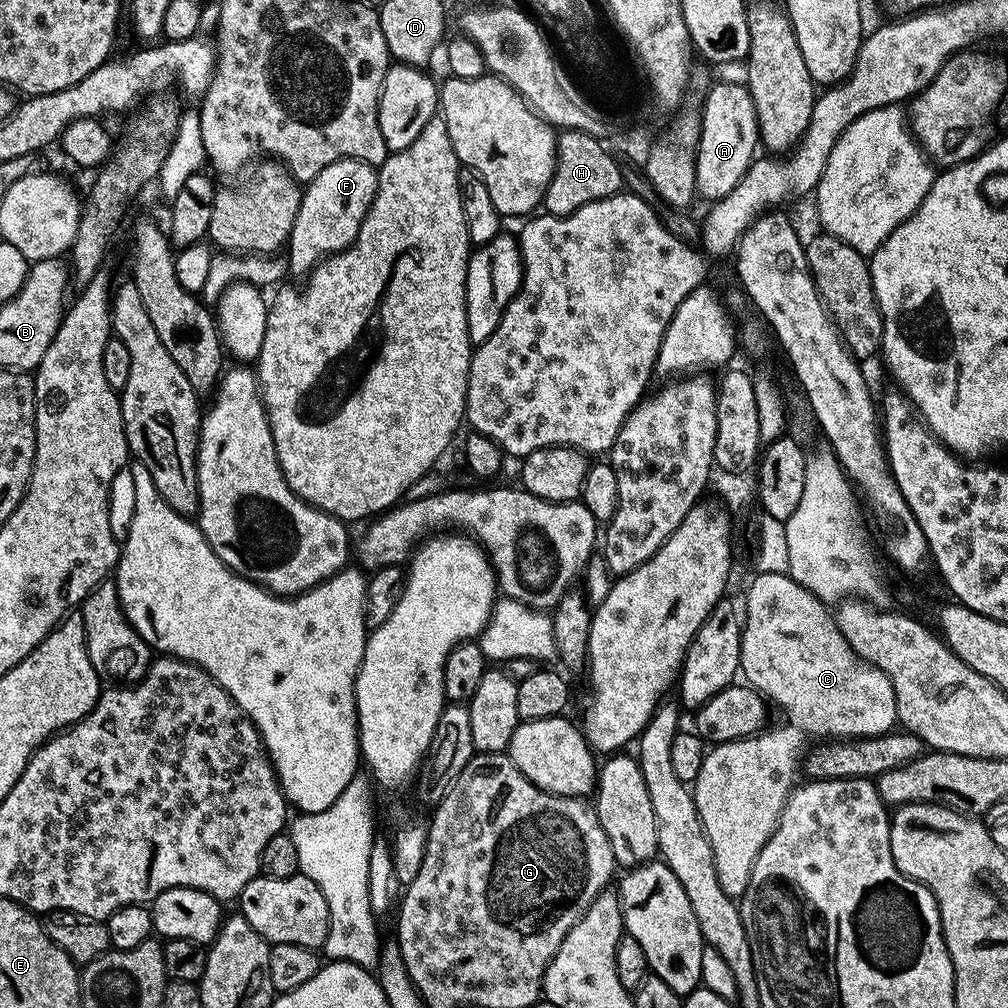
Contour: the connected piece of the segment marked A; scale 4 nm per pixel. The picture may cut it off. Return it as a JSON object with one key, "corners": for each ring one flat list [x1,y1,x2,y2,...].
{"corners":[[720,82,709,90,700,117,695,162,696,193,703,200,715,202,733,190,757,155,756,148,760,144,757,114,752,96,743,83]]}

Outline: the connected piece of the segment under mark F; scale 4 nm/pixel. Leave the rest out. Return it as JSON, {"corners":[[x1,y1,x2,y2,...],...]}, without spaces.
{"corners":[[339,160,330,162,318,178,303,185,298,218,294,218,286,245,287,271,291,275,307,277,325,256,345,252,356,243,358,230,362,230,362,222,374,202,379,181,380,173,373,165,361,160]]}

